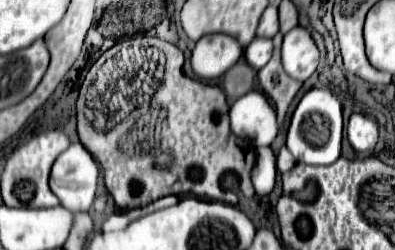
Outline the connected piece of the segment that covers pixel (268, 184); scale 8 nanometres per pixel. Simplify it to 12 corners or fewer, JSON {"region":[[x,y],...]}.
{"region":[[258,148],[252,184],[256,194],[270,194],[277,176],[270,148]]}

